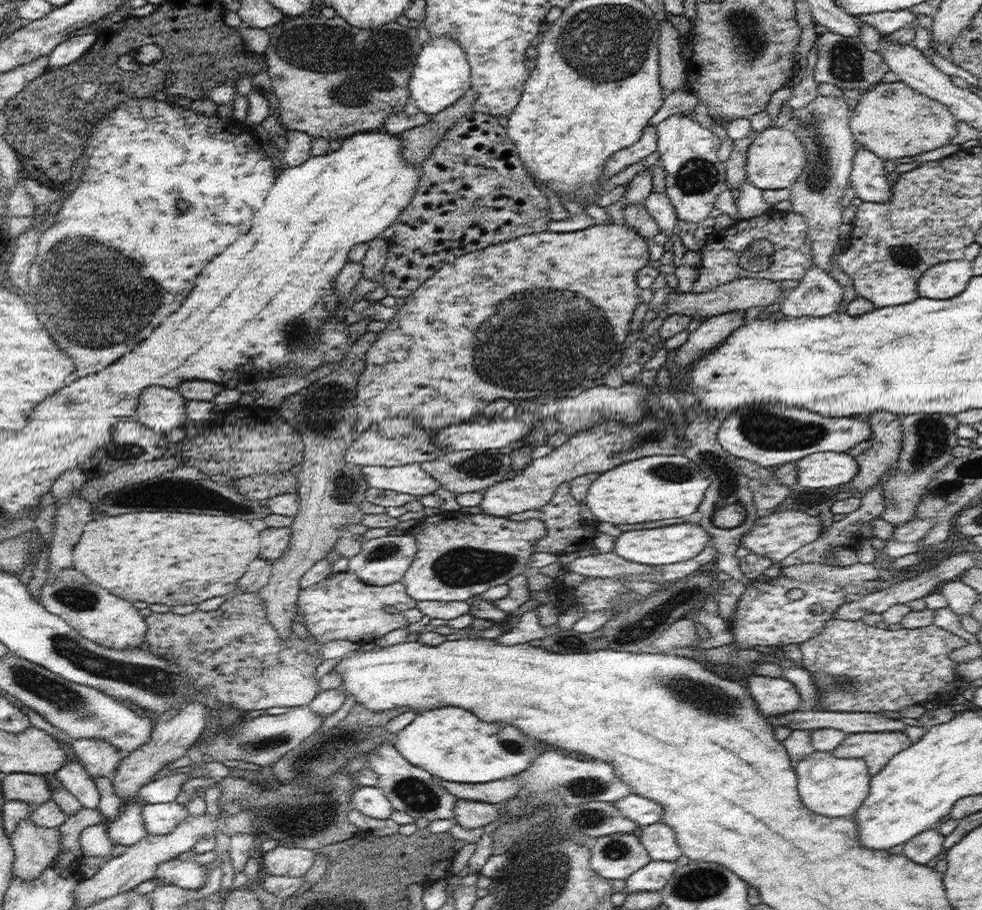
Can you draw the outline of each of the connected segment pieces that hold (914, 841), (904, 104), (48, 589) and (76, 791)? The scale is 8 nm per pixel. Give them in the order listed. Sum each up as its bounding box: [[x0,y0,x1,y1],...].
[[903,828,945,865],[849,81,957,161],[39,579,147,650],[56,759,100,808]]

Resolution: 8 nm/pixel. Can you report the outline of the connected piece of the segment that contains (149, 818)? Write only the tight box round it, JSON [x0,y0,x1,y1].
[143,800,188,835]

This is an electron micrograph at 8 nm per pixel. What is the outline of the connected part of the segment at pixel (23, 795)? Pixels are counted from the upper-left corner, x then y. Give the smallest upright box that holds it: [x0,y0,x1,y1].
[1,772,52,806]

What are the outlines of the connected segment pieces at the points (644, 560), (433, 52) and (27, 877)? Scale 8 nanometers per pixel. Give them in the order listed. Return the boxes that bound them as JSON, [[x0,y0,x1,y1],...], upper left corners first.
[[614,522,710,566],[409,36,471,115],[9,816,60,883]]

